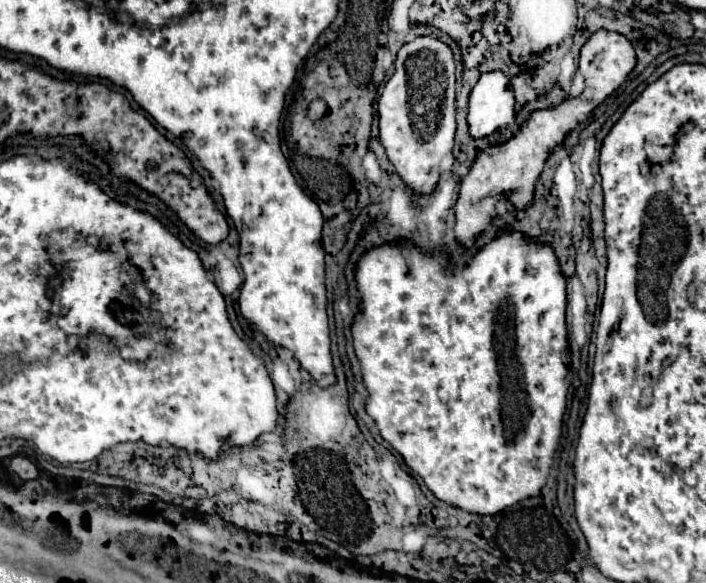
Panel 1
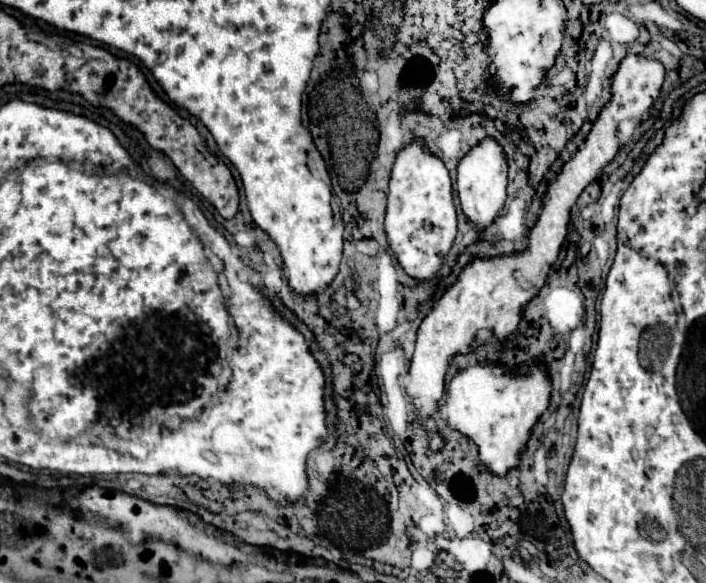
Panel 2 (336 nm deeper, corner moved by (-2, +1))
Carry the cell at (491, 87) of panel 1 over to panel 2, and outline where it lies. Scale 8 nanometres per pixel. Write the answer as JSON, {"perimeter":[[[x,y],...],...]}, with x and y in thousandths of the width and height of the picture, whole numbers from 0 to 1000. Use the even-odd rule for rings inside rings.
{"perimeter":[[[700,237],[683,240],[674,254],[669,254],[649,281],[649,333],[652,333],[652,353],[660,374],[677,388],[677,391],[691,391],[700,384],[705,367],[714,357],[717,346],[717,298],[720,298],[720,281],[714,271],[714,257]]]}

